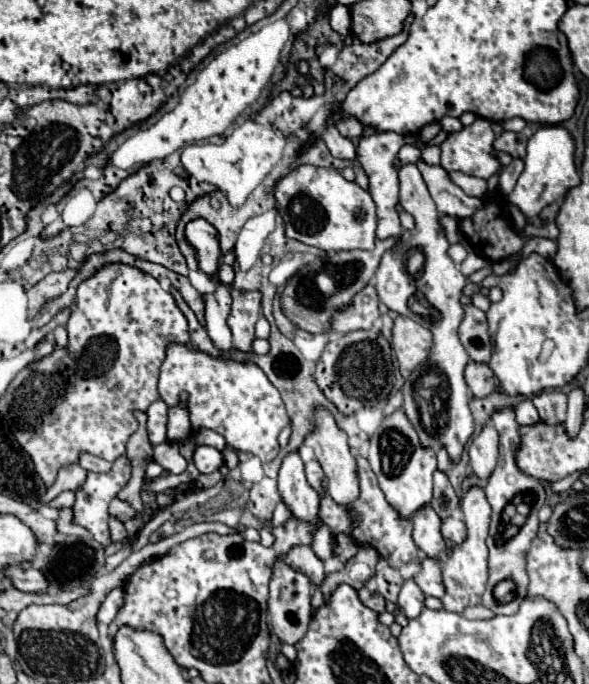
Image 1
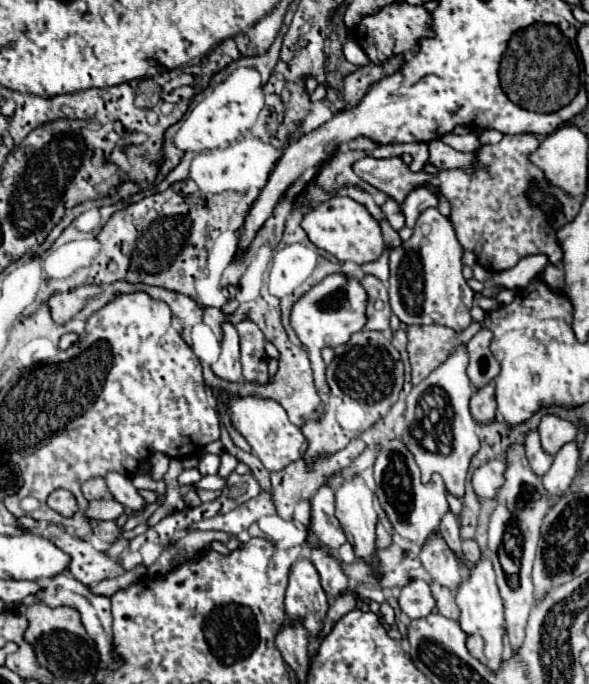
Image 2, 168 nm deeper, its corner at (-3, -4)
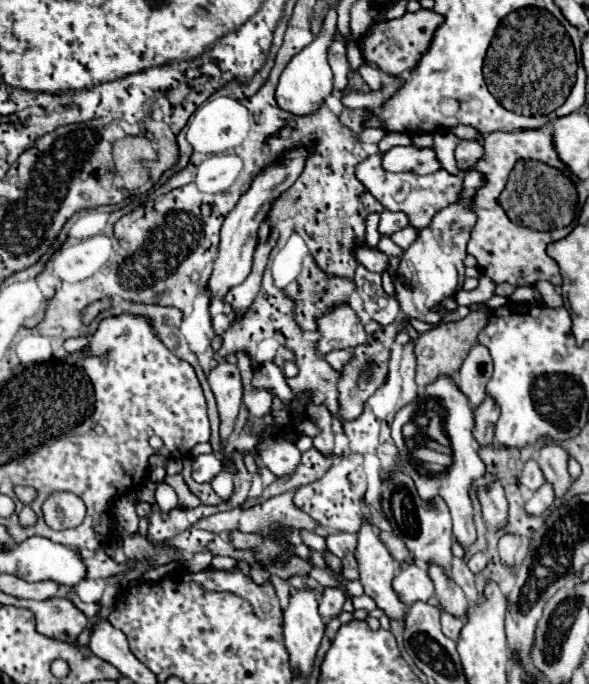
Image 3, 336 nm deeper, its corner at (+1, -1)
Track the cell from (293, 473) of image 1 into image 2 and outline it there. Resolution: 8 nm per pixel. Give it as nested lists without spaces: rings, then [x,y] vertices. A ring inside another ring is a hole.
[[[318,543],[318,549],[310,549],[310,559],[312,559],[316,571],[320,573],[320,583],[328,595],[328,603],[332,603],[336,597],[346,593],[348,579],[342,573],[338,559],[328,553],[328,547]]]

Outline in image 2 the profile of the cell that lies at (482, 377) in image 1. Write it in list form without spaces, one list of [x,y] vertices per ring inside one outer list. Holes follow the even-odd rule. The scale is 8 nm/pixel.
[[[488,383],[486,387],[478,389],[470,401],[470,411],[474,421],[478,423],[492,423],[496,419],[496,399],[494,399],[494,385]]]

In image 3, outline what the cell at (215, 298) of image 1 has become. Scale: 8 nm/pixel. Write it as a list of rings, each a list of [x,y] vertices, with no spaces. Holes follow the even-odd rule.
[[[222,360],[216,368],[210,370],[208,384],[216,396],[218,412],[222,418],[220,436],[222,436],[222,440],[226,440],[232,434],[234,420],[242,406],[242,380],[240,380],[240,372],[238,372],[236,364]]]

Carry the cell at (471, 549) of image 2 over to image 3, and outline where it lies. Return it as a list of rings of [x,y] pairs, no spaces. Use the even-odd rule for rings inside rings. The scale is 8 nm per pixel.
[[[476,552],[476,554],[470,556],[470,560],[468,560],[468,568],[470,568],[474,574],[480,572],[486,564],[488,564],[488,558],[486,558],[484,552]]]

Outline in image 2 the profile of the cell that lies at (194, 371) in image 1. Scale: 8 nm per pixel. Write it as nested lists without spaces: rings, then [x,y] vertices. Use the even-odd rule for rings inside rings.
[[[222,395],[222,399],[228,403],[228,413],[232,417],[234,427],[246,437],[246,441],[252,447],[252,453],[264,463],[268,471],[280,471],[286,465],[294,463],[296,459],[302,457],[302,443],[304,435],[296,425],[290,423],[286,411],[274,403],[272,399],[256,399],[256,397],[240,397],[232,399],[228,395]]]

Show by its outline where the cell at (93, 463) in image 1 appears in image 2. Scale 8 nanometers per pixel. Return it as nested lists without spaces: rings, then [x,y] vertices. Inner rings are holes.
[[[106,475],[106,483],[114,495],[114,499],[118,503],[122,503],[124,507],[130,507],[134,511],[144,511],[146,509],[146,501],[140,497],[138,489],[132,485],[132,479],[126,479],[124,475]]]

